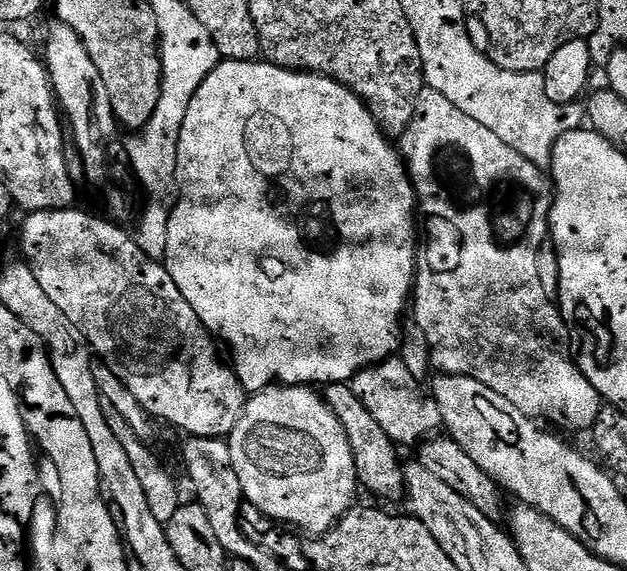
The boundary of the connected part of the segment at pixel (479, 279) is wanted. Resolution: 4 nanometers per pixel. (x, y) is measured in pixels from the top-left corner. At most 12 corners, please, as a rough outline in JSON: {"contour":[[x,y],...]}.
{"contour":[[432,90],[399,150],[442,373],[588,433],[553,181]]}

